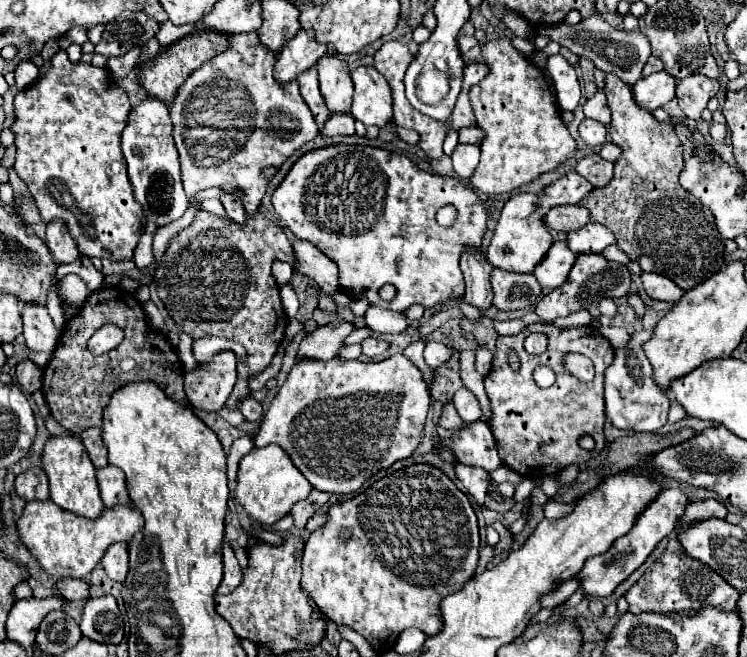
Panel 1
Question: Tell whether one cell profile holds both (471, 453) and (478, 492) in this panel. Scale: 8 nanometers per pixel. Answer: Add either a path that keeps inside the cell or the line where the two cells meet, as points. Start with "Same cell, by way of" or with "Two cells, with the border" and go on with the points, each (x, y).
Two cells, with the border (458, 463), (461, 463), (462, 465), (469, 465), (472, 467), (481, 467), (482, 469), (485, 469), (489, 472)

